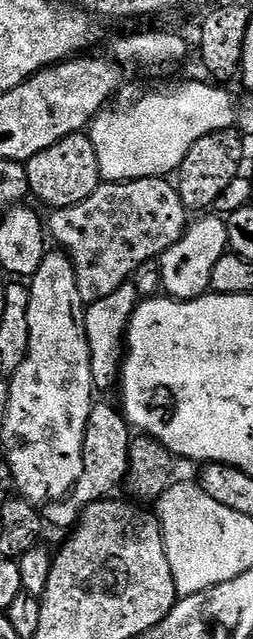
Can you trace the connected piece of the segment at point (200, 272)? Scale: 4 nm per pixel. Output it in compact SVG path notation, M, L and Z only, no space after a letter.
M205 214L188 225L185 233L175 242L175 246L168 248L165 253L159 257L161 264L161 284L165 287L164 295L175 300L194 300L200 296L206 295L211 289L211 274L215 266L219 263L219 258L223 258L229 252L229 239L227 238L227 226L224 219L217 214Z

